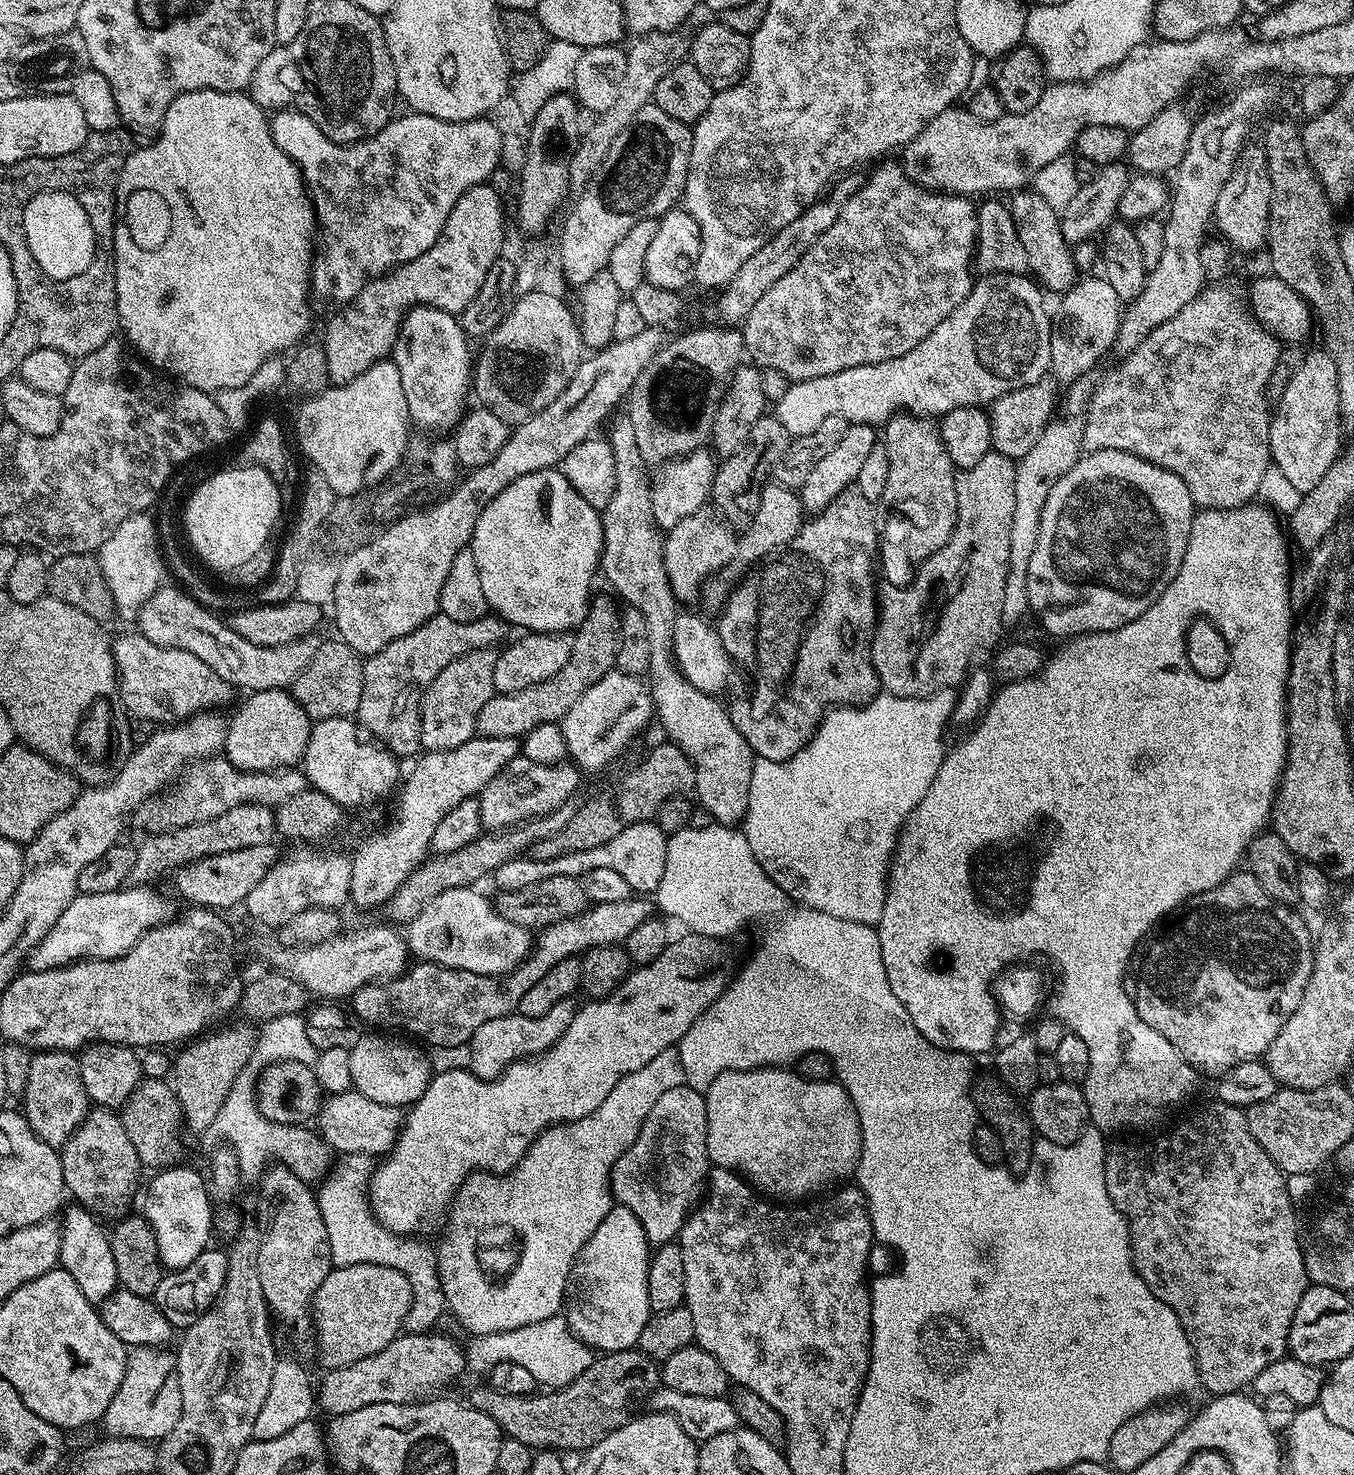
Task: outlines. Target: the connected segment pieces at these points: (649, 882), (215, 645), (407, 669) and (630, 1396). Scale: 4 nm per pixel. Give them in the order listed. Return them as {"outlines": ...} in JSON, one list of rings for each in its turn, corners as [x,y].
{"outlines":[[[[645,822],[622,830],[622,834],[618,834],[618,838],[614,838],[610,842],[606,842],[606,846],[598,846],[594,850],[571,852],[553,860],[531,858],[511,860],[498,866],[498,870],[492,873],[490,880],[491,883],[497,884],[500,892],[510,892],[523,890],[526,886],[541,882],[544,878],[550,878],[551,875],[568,875],[579,878],[586,870],[598,870],[598,866],[606,866],[606,870],[614,870],[614,874],[618,874],[628,882],[633,893],[652,894],[662,882],[662,874],[666,870],[667,849],[668,836],[664,829],[655,822]]],[[[161,586],[142,606],[138,617],[140,635],[163,648],[177,648],[186,650],[186,654],[194,654],[194,658],[206,662],[206,666],[210,666],[210,670],[231,684],[233,689],[245,688],[243,691],[248,694],[275,688],[287,689],[298,674],[306,670],[310,658],[318,654],[322,640],[316,634],[277,648],[254,646],[254,642],[246,642],[242,634],[234,634],[234,630],[230,630],[227,623],[201,601],[191,600],[187,591],[179,592],[168,587]]],[[[437,614],[422,622],[418,630],[367,657],[364,660],[362,698],[355,715],[359,727],[365,733],[372,732],[368,733],[371,739],[383,745],[393,756],[415,757],[421,751],[420,701],[424,699],[430,682],[434,682],[436,675],[450,666],[454,658],[462,658],[462,654],[470,650],[503,645],[504,628],[505,621],[492,614],[474,622],[454,622],[454,618]]],[[[627,1348],[621,1352],[606,1352],[597,1355],[590,1366],[582,1370],[568,1385],[560,1388],[541,1391],[531,1396],[515,1396],[502,1394],[498,1390],[487,1386],[476,1388],[466,1397],[471,1407],[478,1409],[482,1414],[494,1418],[498,1422],[501,1433],[507,1439],[522,1442],[533,1450],[565,1450],[573,1448],[576,1454],[593,1448],[606,1434],[618,1430],[630,1418],[628,1412],[635,1402],[636,1396],[647,1397],[660,1384],[660,1369],[657,1361],[636,1348]]]]}

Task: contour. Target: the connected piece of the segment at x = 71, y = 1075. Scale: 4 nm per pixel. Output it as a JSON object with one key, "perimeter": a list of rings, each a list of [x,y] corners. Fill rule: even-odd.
{"perimeter":[[[37,1051],[30,1062],[30,1074],[26,1074],[22,1103],[24,1117],[30,1122],[30,1130],[34,1130],[34,1134],[51,1148],[63,1148],[66,1141],[82,1126],[90,1111],[86,1086],[82,1086],[79,1059],[71,1052]]]}

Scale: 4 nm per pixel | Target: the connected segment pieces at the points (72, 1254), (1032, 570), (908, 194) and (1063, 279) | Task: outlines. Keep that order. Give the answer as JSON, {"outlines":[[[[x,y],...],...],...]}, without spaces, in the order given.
{"outlines":[[[[72,1206],[68,1213],[63,1213],[64,1220],[60,1224],[60,1263],[78,1282],[78,1290],[90,1303],[97,1306],[104,1303],[113,1292],[117,1291],[114,1257],[111,1253],[111,1242],[109,1233],[99,1219],[83,1206]]],[[[1098,450],[1081,455],[1074,467],[1066,470],[1058,482],[1050,490],[1046,498],[1046,506],[1042,506],[1042,518],[1038,530],[1038,542],[1034,546],[1034,554],[1030,554],[1028,563],[1028,606],[1040,619],[1040,624],[1052,636],[1075,638],[1087,636],[1090,632],[1109,632],[1118,630],[1134,618],[1138,618],[1159,598],[1170,586],[1170,582],[1178,574],[1178,566],[1182,566],[1182,558],[1186,554],[1186,542],[1190,538],[1190,526],[1194,515],[1194,505],[1190,498],[1190,490],[1186,490],[1186,482],[1178,478],[1170,470],[1162,470],[1134,454],[1126,454],[1122,450]]],[[[880,162],[873,167],[877,168],[873,170],[872,176],[870,172],[864,185],[858,190],[858,194],[854,194],[842,206],[838,218],[834,218],[834,226],[830,226],[830,230],[826,230],[826,234],[822,234],[822,238],[818,238],[818,242],[814,242],[814,246],[810,246],[810,250],[806,250],[806,254],[798,262],[798,266],[794,266],[794,270],[790,270],[790,274],[778,278],[778,282],[774,282],[774,286],[770,286],[770,290],[766,290],[766,294],[762,294],[762,298],[758,298],[758,302],[754,302],[754,310],[750,310],[750,314],[744,319],[742,331],[747,359],[752,359],[749,361],[755,367],[761,370],[773,368],[781,372],[790,382],[795,382],[822,378],[822,374],[838,374],[842,370],[850,370],[854,366],[870,366],[893,360],[914,350],[914,346],[918,346],[918,342],[922,342],[922,338],[929,336],[934,330],[934,326],[938,326],[938,322],[950,318],[950,314],[964,301],[966,294],[972,289],[976,231],[978,230],[977,205],[966,196],[927,191],[908,177],[904,172],[903,163],[884,163],[888,162]]],[[[1027,188],[1015,193],[1010,200],[1009,208],[1015,222],[1018,238],[1025,247],[1028,269],[1031,275],[1047,291],[1062,294],[1075,284],[1078,273],[1073,262],[1072,250],[1062,237],[1060,217],[1054,209],[1035,190]]]]}

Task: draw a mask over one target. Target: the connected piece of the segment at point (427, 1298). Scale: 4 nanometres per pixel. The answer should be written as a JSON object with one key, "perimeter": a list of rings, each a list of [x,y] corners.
{"perimeter":[[[345,1152],[328,1169],[328,1175],[319,1181],[315,1189],[318,1210],[329,1234],[329,1248],[335,1267],[354,1266],[356,1263],[372,1263],[390,1267],[406,1276],[412,1287],[412,1301],[404,1318],[403,1327],[409,1332],[429,1333],[436,1322],[446,1314],[444,1291],[440,1271],[436,1268],[433,1245],[420,1238],[405,1238],[395,1232],[387,1232],[372,1214],[368,1203],[368,1182],[376,1170],[377,1161],[366,1154]]]}

